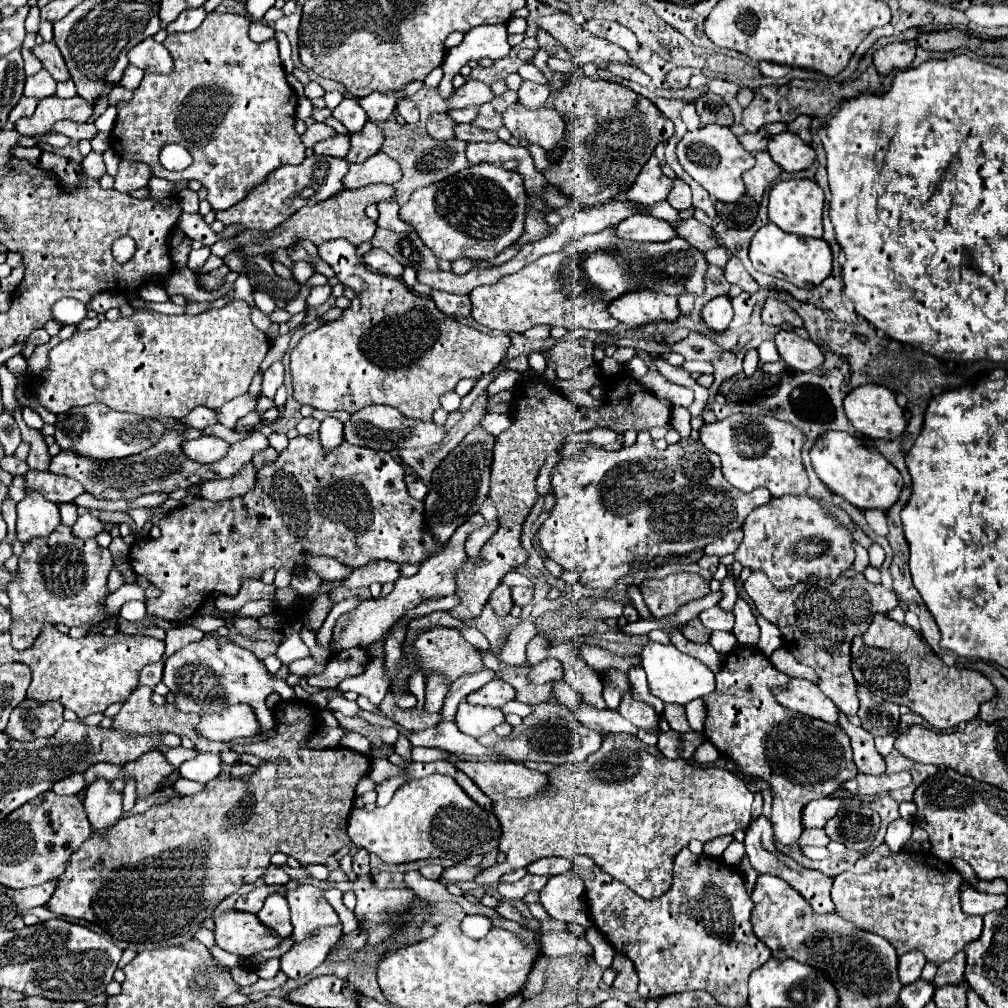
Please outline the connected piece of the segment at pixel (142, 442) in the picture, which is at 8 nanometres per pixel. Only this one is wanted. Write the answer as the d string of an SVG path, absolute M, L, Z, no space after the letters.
M88 404L76 406L66 414L58 416L56 422L56 444L62 450L72 450L84 458L92 460L120 460L134 456L136 452L144 452L152 448L152 444L160 442L160 436L168 430L166 422L158 422L154 418L144 418L136 414L124 414L110 410L106 404Z

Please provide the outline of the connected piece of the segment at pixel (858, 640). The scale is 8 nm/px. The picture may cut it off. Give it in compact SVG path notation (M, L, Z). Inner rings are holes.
M886 614L874 616L868 630L854 636L852 672L860 686L876 694L886 694L894 704L908 706L930 726L940 730L972 720L978 714L978 706L996 696L994 684L984 674L946 666L916 630Z

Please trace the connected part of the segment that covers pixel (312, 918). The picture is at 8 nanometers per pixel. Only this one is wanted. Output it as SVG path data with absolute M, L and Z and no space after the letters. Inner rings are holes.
M300 884L292 890L286 890L286 900L292 912L292 936L296 942L302 942L318 926L332 926L340 922L338 914L324 898L324 890L318 886Z

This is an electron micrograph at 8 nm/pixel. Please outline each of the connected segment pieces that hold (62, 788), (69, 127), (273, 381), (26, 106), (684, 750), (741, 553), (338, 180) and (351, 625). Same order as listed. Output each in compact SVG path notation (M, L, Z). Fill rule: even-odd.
M72 774L72 776L56 782L52 790L54 790L56 794L78 794L78 792L82 792L86 786L88 786L88 784L86 784L86 780L84 780L82 774Z
M64 120L60 124L56 124L48 134L64 134L72 140L92 140L92 136L96 134L96 126L94 122L72 122L72 120Z
M278 360L274 362L266 372L262 380L262 394L268 398L274 398L276 390L284 384L284 364Z
M22 96L20 102L12 108L8 120L10 120L10 122L16 122L16 120L20 120L20 118L24 118L24 116L32 116L34 110L36 110L36 104L38 104L38 100L32 100L32 98L28 98L28 96Z
M666 732L666 734L660 734L658 738L658 748L660 752L666 756L666 758L684 758L684 760L692 760L696 748L702 744L700 740L700 732L686 732L686 734L680 734L680 732Z
M808 496L772 498L772 502L754 510L742 528L744 540L734 558L750 570L766 572L776 588L794 586L798 580L810 580L810 576L836 580L854 562L850 532L826 516Z
M308 156L298 166L282 166L274 170L268 180L260 186L256 186L248 198L242 200L228 210L218 211L216 218L224 224L242 224L244 228L256 228L270 232L276 226L280 226L288 216L298 212L302 206L312 206L322 200L328 200L330 196L338 194L342 190L342 178L348 172L348 164L342 158L328 158L328 156Z
M474 514L470 516L450 538L450 546L438 554L438 556L432 556L428 558L426 562L420 564L420 570L416 576L410 576L410 578L400 578L396 580L396 586L392 590L392 594L388 594L386 598L370 598L370 600L364 600L356 610L352 610L350 614L344 614L338 618L336 626L334 626L334 634L332 634L332 640L336 642L336 652L340 650L346 650L346 648L366 648L370 646L372 642L380 640L386 636L386 632L390 630L390 626L402 618L408 610L416 608L422 600L428 600L428 598L444 598L444 596L450 596L454 594L456 590L456 580L454 580L454 574L456 570L462 568L464 560L466 560L466 552L464 552L464 542L468 538L468 534L476 528L480 528L484 524L484 518L482 514Z

